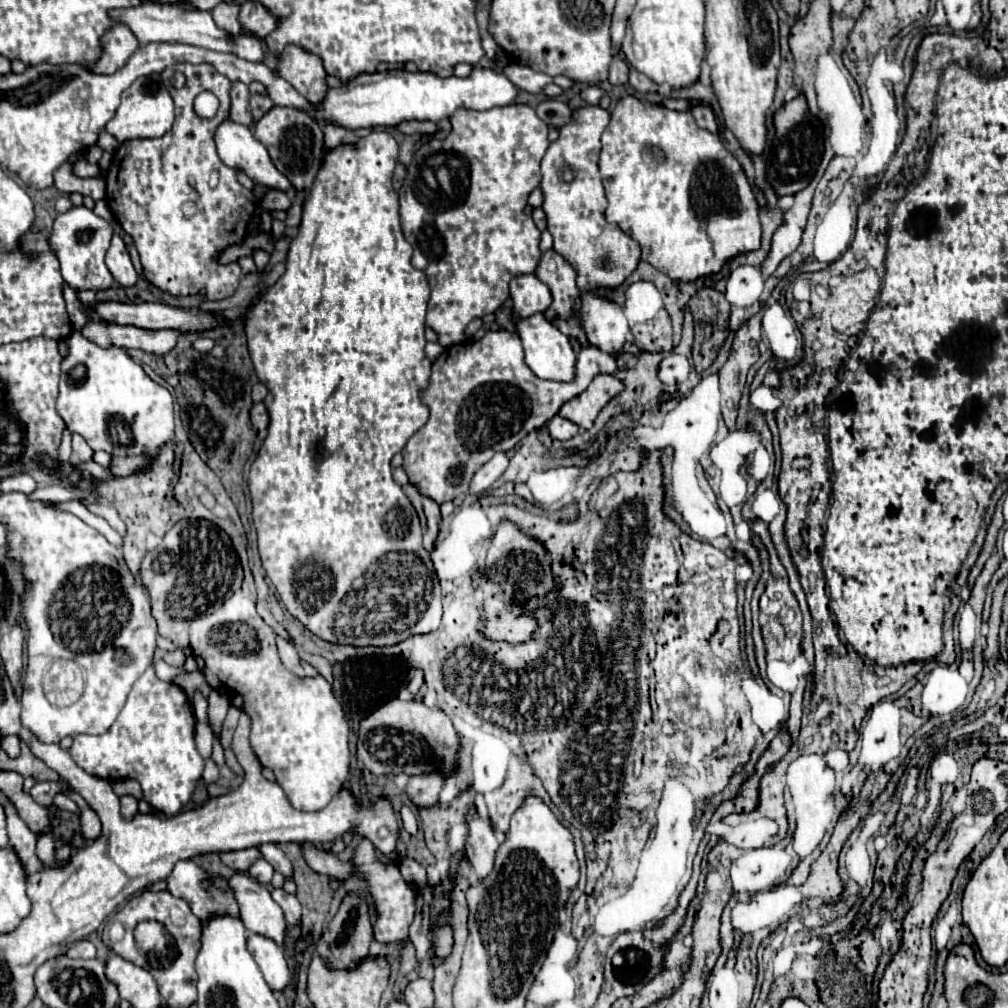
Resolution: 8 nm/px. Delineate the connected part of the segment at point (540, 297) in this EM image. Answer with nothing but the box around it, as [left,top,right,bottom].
[510,274,550,318]

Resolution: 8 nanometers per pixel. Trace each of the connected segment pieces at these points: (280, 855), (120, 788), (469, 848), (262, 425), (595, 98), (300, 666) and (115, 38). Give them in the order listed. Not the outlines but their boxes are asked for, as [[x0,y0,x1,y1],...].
[[258,844,292,876],[112,778,142,800],[466,810,498,878],[250,402,268,436],[580,86,604,104],[276,636,316,676],[90,24,138,74]]

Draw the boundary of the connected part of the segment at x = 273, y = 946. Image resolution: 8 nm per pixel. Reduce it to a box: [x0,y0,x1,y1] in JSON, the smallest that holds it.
[248,934,290,990]

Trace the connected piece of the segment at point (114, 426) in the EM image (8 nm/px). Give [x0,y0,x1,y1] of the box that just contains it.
[56,330,174,456]

